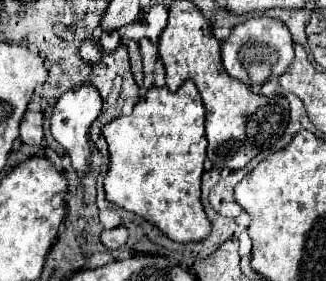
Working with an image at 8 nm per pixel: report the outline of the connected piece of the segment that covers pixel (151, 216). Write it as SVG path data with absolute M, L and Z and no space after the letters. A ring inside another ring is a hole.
M185 80L175 92L169 92L167 86L163 88L157 88L157 86L151 86L147 90L147 94L133 106L133 112L129 116L117 116L115 120L111 120L109 124L105 124L101 128L107 144L109 144L109 170L107 170L107 176L105 176L105 196L109 202L113 202L115 206L121 206L137 216L143 216L145 220L153 222L165 236L169 236L171 240L175 242L197 242L197 240L203 240L207 238L207 234L211 232L211 222L207 220L205 212L203 212L203 206L201 206L201 174L203 174L203 162L205 162L205 152L207 152L207 138L205 138L205 108L203 108L203 102L201 102L201 96L195 88L195 84L191 80Z

